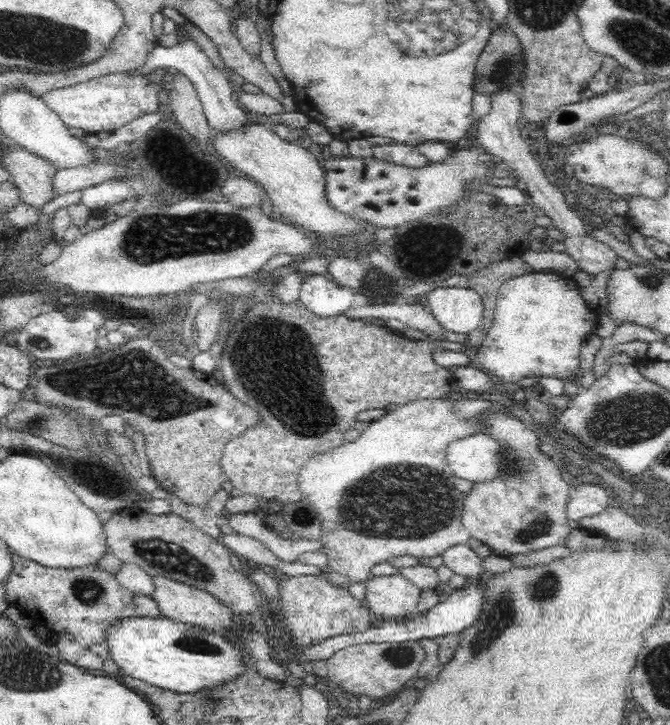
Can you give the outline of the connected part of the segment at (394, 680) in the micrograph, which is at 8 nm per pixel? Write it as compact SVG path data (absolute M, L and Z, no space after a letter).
M360 642L330 655L326 660L327 677L350 694L360 696L366 694L376 702L383 696L400 691L400 688L416 676L422 662L425 661L423 642Z

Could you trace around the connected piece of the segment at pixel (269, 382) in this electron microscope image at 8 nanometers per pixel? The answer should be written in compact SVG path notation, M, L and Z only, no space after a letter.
M272 292L272 296L268 296L268 302L264 304L252 304L246 314L242 316L242 320L238 320L232 326L232 332L224 344L222 358L217 367L222 371L224 386L240 401L246 403L248 406L254 407L262 416L262 422L258 428L246 431L240 438L234 438L232 442L226 444L222 456L222 471L228 477L228 492L231 497L238 497L243 495L251 495L257 498L263 498L266 502L274 501L280 505L286 505L292 502L303 502L303 495L300 493L298 487L298 471L302 466L306 465L308 459L315 455L322 453L323 450L332 449L341 446L345 440L345 432L354 428L359 412L370 410L373 408L385 408L390 404L407 405L410 402L426 399L444 399L450 394L452 390L452 369L440 366L433 359L433 352L437 348L432 340L409 339L398 331L395 331L386 326L372 326L366 324L364 320L351 320L344 314L335 316L326 316L322 318L313 312L310 312L306 305L301 300L294 300L294 302L282 302L277 293Z

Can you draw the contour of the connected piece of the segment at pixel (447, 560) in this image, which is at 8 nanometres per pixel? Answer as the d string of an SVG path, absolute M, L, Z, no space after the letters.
M454 544L443 552L443 565L455 575L465 578L478 577L482 572L483 557L471 549L468 544Z

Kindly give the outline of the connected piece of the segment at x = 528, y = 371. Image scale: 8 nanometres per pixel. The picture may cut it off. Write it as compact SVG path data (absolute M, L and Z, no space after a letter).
M533 271L507 280L498 291L492 326L477 350L478 367L499 382L528 376L564 379L581 359L582 343L598 326L598 313L576 288L572 277Z

